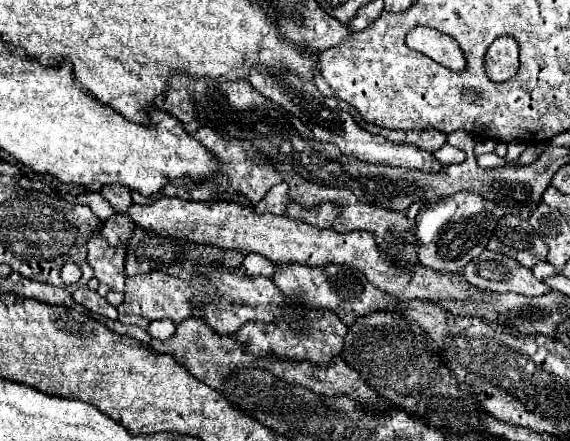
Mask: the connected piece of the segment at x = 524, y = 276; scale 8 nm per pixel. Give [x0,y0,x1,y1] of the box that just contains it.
[464,250,550,296]

